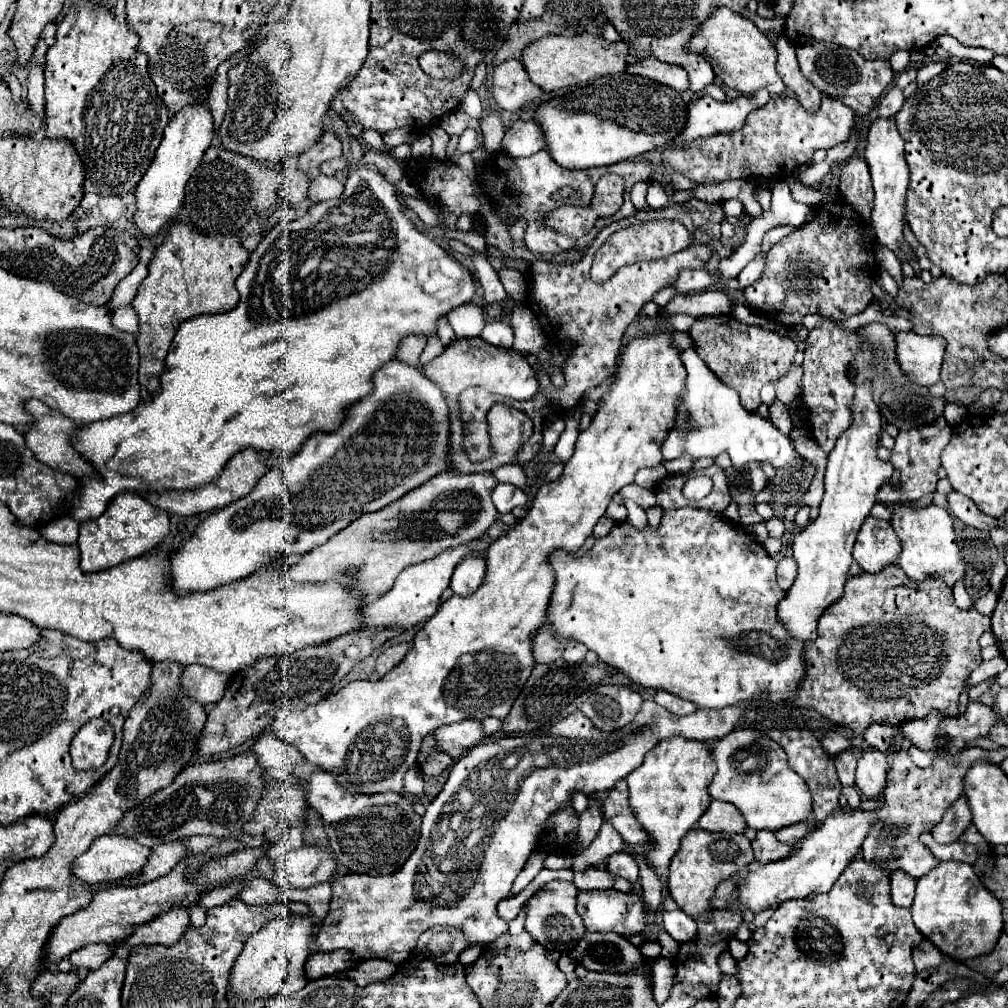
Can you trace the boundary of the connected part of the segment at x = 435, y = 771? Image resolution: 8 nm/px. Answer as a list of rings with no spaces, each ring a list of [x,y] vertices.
[[[425,736],[425,742],[421,744],[419,750],[419,758],[417,758],[417,766],[421,768],[421,772],[429,774],[429,776],[439,776],[447,766],[453,764],[451,756],[445,756],[443,752],[437,752],[433,748],[433,736]]]

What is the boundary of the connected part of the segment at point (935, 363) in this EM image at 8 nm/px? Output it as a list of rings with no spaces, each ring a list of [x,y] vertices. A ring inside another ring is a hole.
[[[915,332],[895,334],[895,354],[901,372],[919,386],[933,386],[939,380],[945,340],[941,336],[919,336]]]

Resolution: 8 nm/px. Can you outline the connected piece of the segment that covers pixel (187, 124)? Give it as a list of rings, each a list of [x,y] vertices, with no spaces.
[[[207,100],[193,104],[193,106],[183,106],[171,118],[171,122],[165,126],[163,140],[155,152],[155,160],[151,162],[145,176],[141,178],[141,182],[135,188],[137,212],[135,212],[133,220],[145,236],[157,234],[159,228],[177,214],[177,210],[183,202],[183,196],[185,196],[185,186],[187,186],[193,170],[203,160],[203,154],[211,146],[215,134],[217,132],[213,126],[213,116],[207,106]]]

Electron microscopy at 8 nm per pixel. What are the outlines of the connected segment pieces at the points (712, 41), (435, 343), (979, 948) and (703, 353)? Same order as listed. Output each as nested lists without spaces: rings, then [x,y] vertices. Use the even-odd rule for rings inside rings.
[[[717,8],[709,18],[705,18],[699,30],[689,38],[685,50],[705,56],[713,66],[715,78],[719,78],[725,86],[743,92],[745,96],[753,94],[759,88],[767,88],[771,96],[785,92],[785,84],[775,72],[775,46],[763,32],[759,32],[759,28],[751,20],[739,16],[729,8]]]
[[[431,334],[431,336],[429,336],[427,346],[425,346],[423,354],[421,354],[421,364],[427,364],[427,360],[431,360],[431,358],[439,356],[443,348],[445,348],[445,346],[443,346],[443,342],[439,340],[439,336],[437,336],[437,334]]]
[[[939,862],[929,874],[921,876],[911,912],[917,930],[953,960],[967,960],[989,952],[1003,928],[1001,902],[985,888],[967,862]]]
[[[701,316],[693,322],[689,336],[701,360],[725,384],[737,390],[742,406],[749,412],[756,412],[762,404],[760,390],[764,384],[781,378],[797,352],[797,344],[791,338],[779,336],[773,330],[763,330],[761,326],[743,324],[733,316]],[[752,370],[755,376],[749,375]]]

